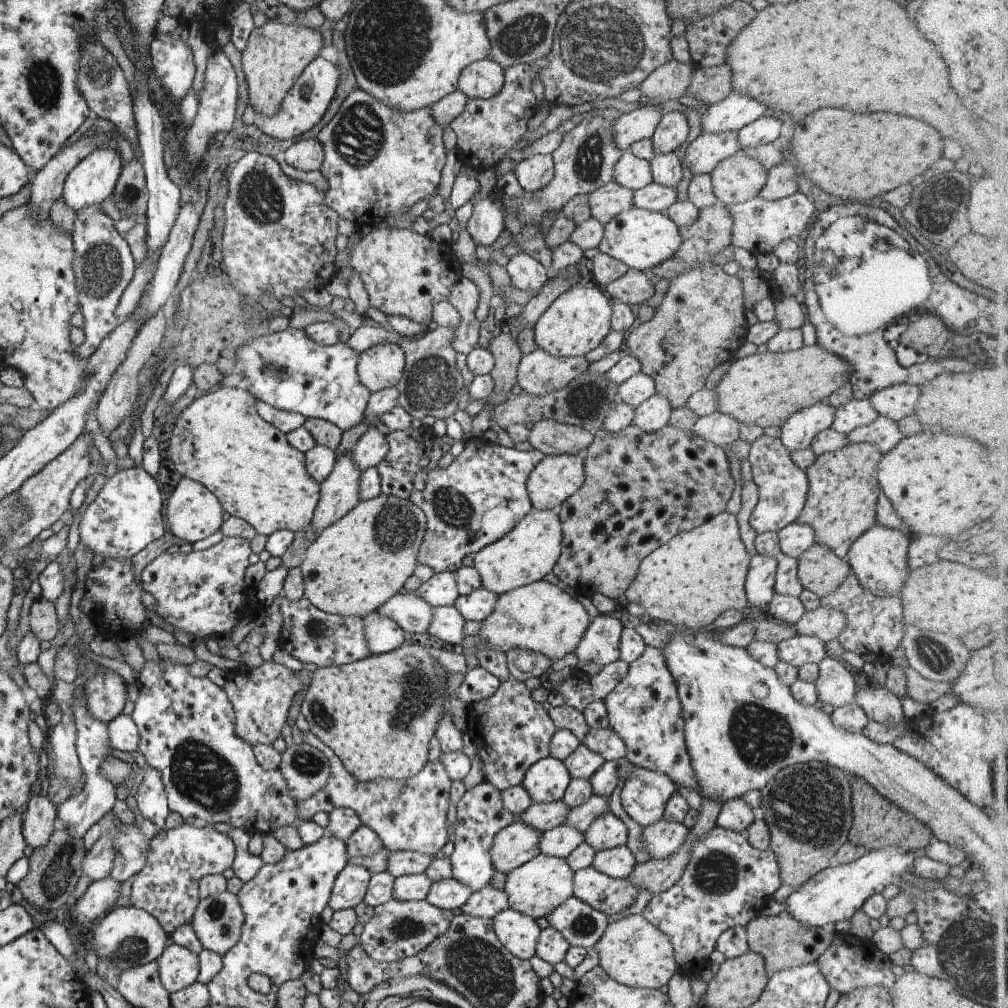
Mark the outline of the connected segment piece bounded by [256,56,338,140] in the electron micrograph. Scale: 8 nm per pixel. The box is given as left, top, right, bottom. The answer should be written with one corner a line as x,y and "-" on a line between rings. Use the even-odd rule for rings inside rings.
318,56
294,82
294,85
284,98
280,110
274,116
257,114
257,127
264,134
278,140
290,140
298,138
312,131
329,109
338,88
338,68
333,62
329,62
322,56

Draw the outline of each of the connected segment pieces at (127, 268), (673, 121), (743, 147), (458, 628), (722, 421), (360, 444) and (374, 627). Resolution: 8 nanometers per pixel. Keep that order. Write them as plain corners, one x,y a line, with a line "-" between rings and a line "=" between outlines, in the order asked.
88,206
77,212
72,234
74,247
73,269
77,279
77,287
81,292
82,315
84,315
84,334
86,341
76,350
78,358
89,358
122,324
116,318
116,308
120,304
120,296
126,290
126,284
132,282
136,264
132,260
128,242
114,228
114,221
108,214
100,210
100,206
=
669,112
661,118
661,122
652,136
655,154
678,152
689,135
688,118
682,112
=
762,116
758,120
744,126
738,131
739,149
744,152
760,146
760,144
771,144
780,137
783,122
772,116
=
454,606
434,607
434,618
430,622
428,634
444,641
451,649
460,645
465,638
465,623
466,620
=
715,411
713,414
698,417
692,432
717,446
727,447
739,439
741,425
734,416
=
373,425
356,442
352,451
354,464
362,471
366,471
370,467
378,467
386,458
388,450
390,450
390,444
386,440
386,434
383,434
=
374,612
368,614
364,622
370,655
391,652
406,642
405,631
392,618

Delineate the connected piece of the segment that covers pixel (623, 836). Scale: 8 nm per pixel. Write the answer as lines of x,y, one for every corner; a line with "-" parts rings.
611,811
596,818
585,833
585,842
590,844
596,853
624,846
627,840
628,828

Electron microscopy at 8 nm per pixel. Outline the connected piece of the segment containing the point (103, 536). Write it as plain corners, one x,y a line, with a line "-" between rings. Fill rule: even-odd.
142,468
120,469
106,480
96,500
82,515
78,530
80,544
87,546
94,554
108,558
130,558
152,540
164,536
162,519
162,494
156,480

